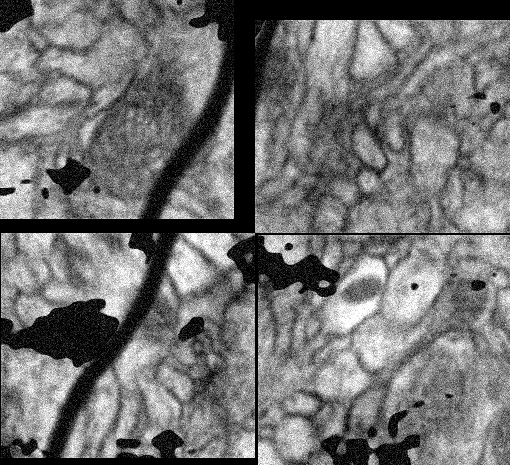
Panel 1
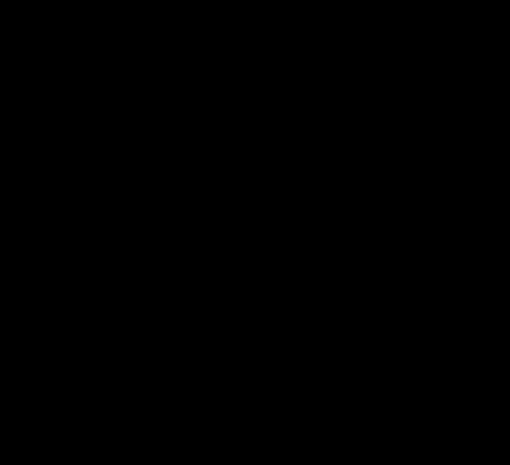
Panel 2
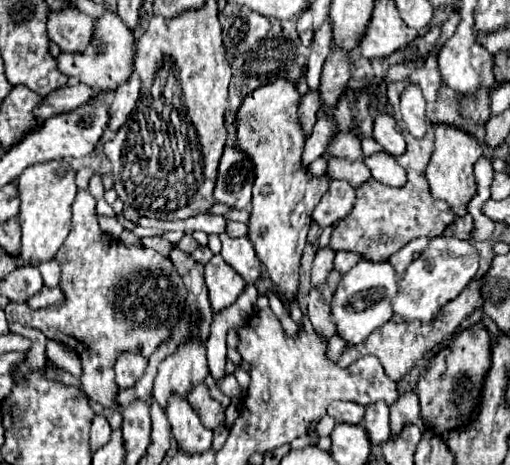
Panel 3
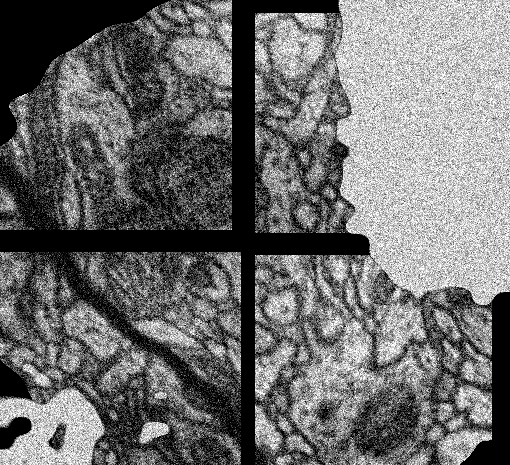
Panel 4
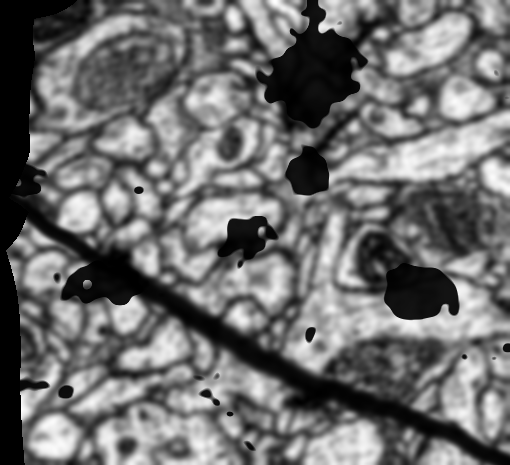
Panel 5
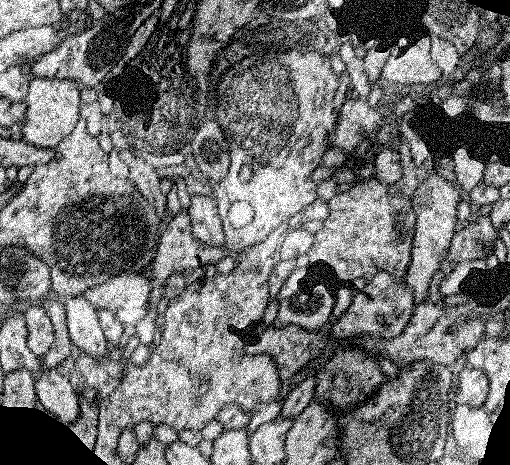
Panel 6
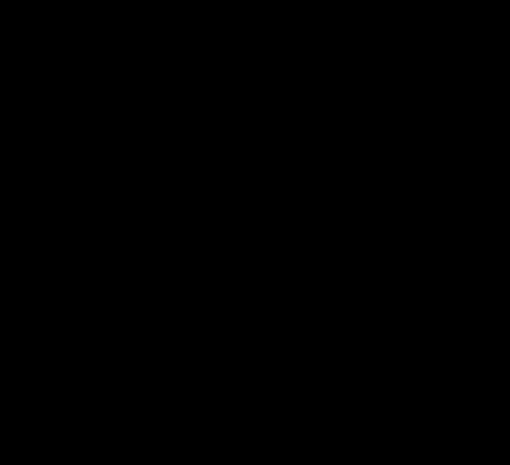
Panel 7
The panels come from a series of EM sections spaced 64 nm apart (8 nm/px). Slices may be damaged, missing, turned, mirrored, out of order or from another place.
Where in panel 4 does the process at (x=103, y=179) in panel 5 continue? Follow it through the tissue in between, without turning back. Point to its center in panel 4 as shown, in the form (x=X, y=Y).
(x=452, y=354)

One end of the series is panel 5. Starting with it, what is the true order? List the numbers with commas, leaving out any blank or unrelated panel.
5, 1, 3, 6, 4

